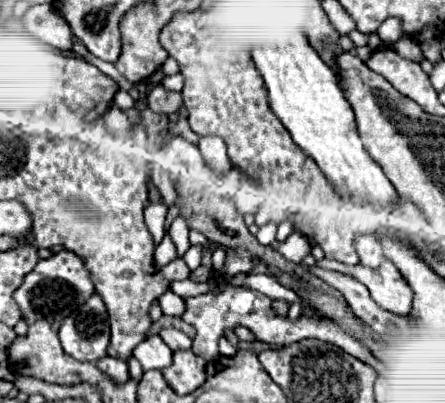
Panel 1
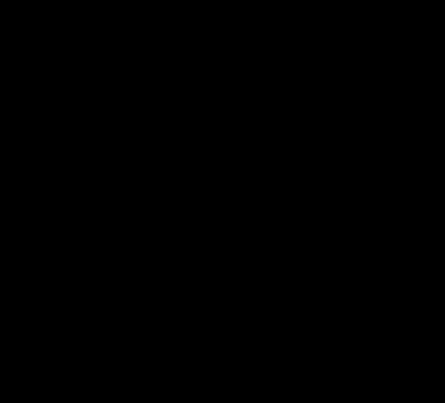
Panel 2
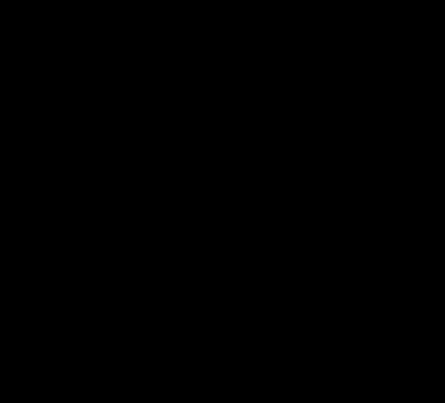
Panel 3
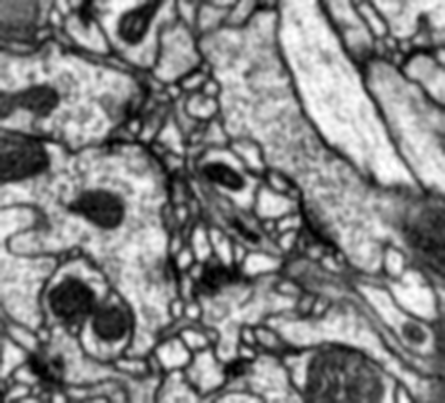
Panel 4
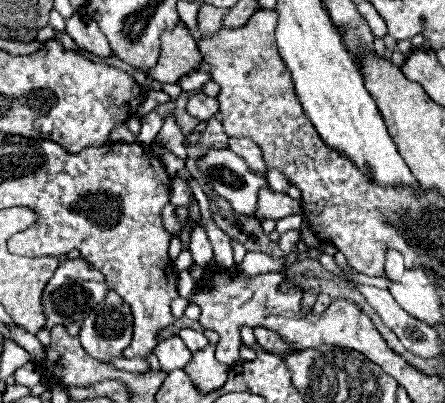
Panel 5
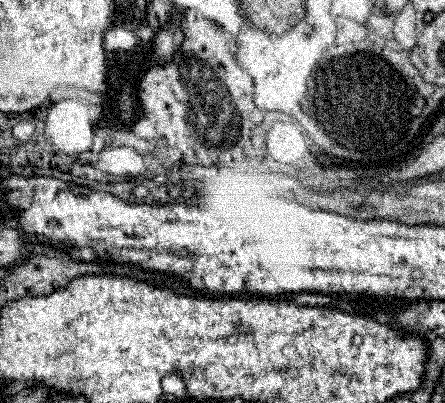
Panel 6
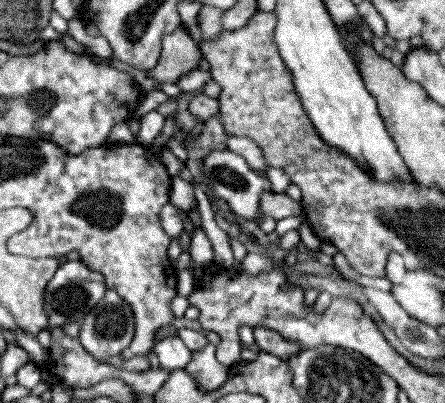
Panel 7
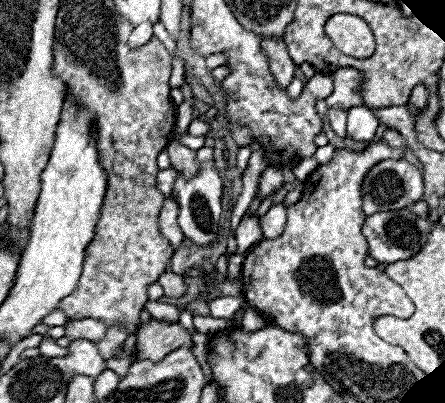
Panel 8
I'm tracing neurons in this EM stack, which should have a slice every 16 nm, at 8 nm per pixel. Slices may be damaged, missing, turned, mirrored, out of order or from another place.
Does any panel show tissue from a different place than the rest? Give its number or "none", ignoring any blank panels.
6

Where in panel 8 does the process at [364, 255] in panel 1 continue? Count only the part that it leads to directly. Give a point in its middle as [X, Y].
[142, 33]

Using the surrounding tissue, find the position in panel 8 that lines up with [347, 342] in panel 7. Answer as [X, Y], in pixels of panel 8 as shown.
[225, 14]

